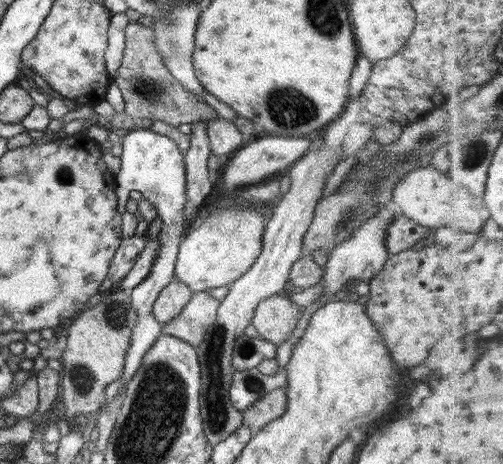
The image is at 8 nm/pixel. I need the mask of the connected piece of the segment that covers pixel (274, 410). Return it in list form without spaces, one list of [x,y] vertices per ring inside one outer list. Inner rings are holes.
[[[280,387],[266,393],[260,401],[242,412],[243,426],[249,427],[254,436],[286,410],[286,388]]]

